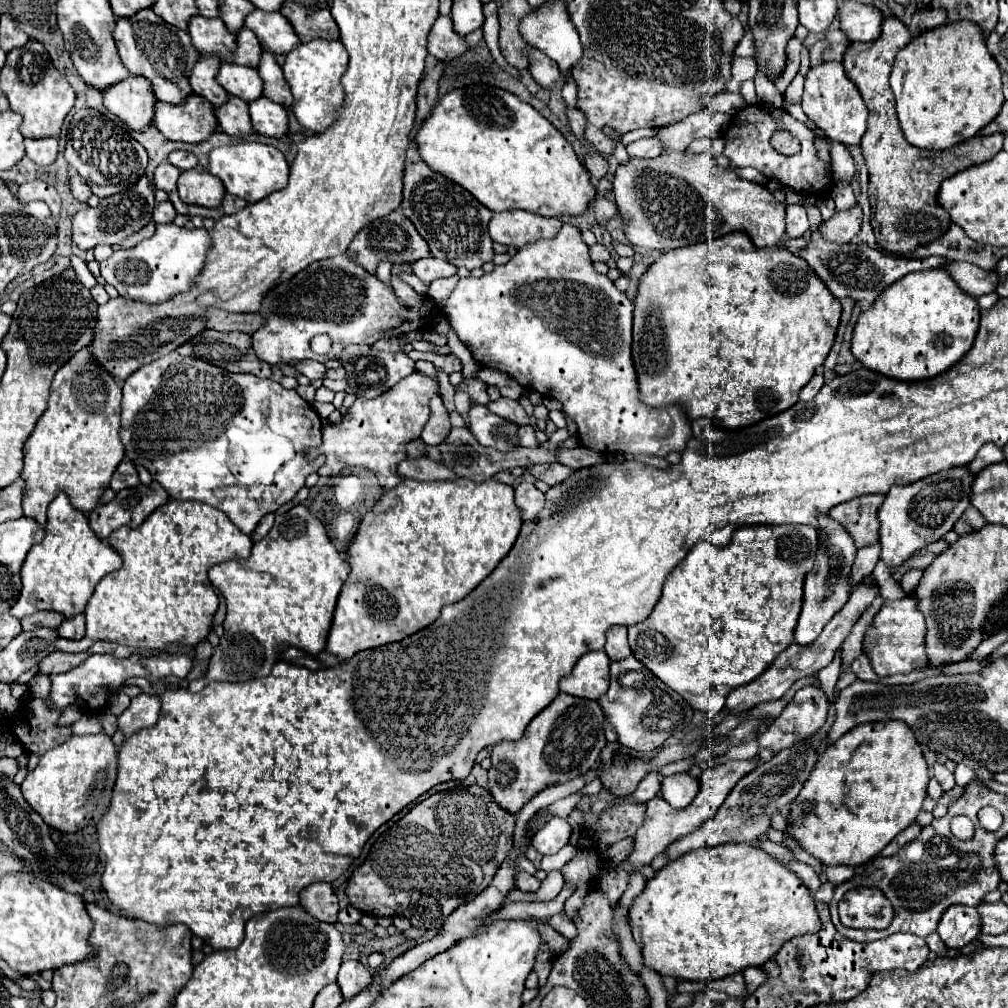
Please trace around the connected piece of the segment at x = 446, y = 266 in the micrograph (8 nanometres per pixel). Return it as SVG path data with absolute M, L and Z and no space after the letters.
M434 257L418 259L412 267L414 267L414 273L420 277L420 281L426 283L426 285L430 285L430 283L436 281L436 279L456 275L456 267L454 267L452 263L446 263L446 261L434 259Z

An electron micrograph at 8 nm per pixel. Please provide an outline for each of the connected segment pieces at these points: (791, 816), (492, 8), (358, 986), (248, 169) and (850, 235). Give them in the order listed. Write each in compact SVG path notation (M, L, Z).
M886 721L886 723L864 723L850 729L838 741L826 747L826 751L816 761L810 777L806 779L802 791L790 803L790 813L786 817L784 837L794 839L806 853L816 857L822 865L848 865L862 867L908 825L916 821L928 787L928 765L920 751L914 733L906 723Z
M490 1L490 3L484 5L484 25L482 25L482 31L484 31L484 41L486 41L486 45L488 45L494 61L496 61L502 69L506 69L508 73L512 73L514 77L520 79L518 69L510 67L510 65L506 63L506 59L502 57L502 53L500 53L500 47L498 47L498 13L496 13L496 3L494 3L494 1Z
M344 961L338 973L338 985L342 989L344 999L352 999L358 991L364 991L372 981L370 971L360 961Z
M240 143L230 147L216 147L210 153L208 171L224 183L228 193L240 199L246 199L248 203L260 201L270 193L284 189L288 183L288 163L284 155L276 147L262 145L262 143Z
M856 203L848 211L836 211L830 219L820 223L820 233L830 243L850 243L862 225L862 207Z

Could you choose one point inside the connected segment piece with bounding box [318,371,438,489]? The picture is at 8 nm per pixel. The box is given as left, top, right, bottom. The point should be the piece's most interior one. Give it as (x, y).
(373, 434)

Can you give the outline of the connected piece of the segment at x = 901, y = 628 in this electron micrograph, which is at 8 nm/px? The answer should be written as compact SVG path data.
M904 597L900 601L886 601L864 635L864 653L870 657L874 671L882 677L910 673L912 669L924 667L928 663L928 657L924 653L924 633L924 615L918 611L912 597Z

